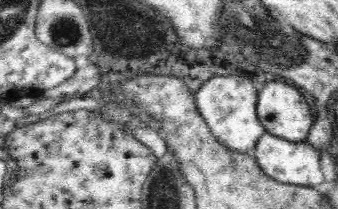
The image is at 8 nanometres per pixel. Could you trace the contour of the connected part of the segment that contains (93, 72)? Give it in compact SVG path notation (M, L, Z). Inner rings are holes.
M88 63L82 68L77 68L67 81L46 89L38 98L47 99L47 97L63 97L63 95L83 96L87 91L95 89L99 83L99 66Z

